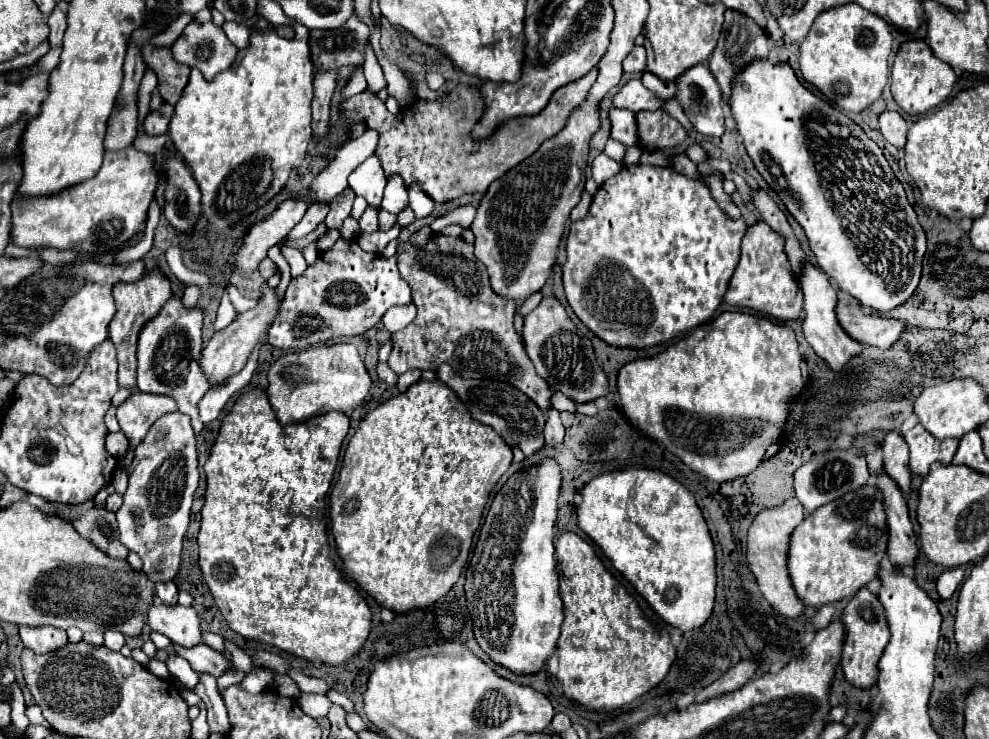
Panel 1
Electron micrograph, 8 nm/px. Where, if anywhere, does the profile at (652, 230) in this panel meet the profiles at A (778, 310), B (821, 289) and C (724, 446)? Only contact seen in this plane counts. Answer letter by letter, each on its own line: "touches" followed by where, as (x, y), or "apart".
A: touches (736, 265)
B: apart
C: touches (698, 326)

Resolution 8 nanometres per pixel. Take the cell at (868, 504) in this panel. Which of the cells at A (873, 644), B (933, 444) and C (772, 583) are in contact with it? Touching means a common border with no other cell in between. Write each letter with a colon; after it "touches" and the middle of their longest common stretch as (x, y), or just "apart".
A: touches (854, 593)
B: apart
C: touches (787, 568)

